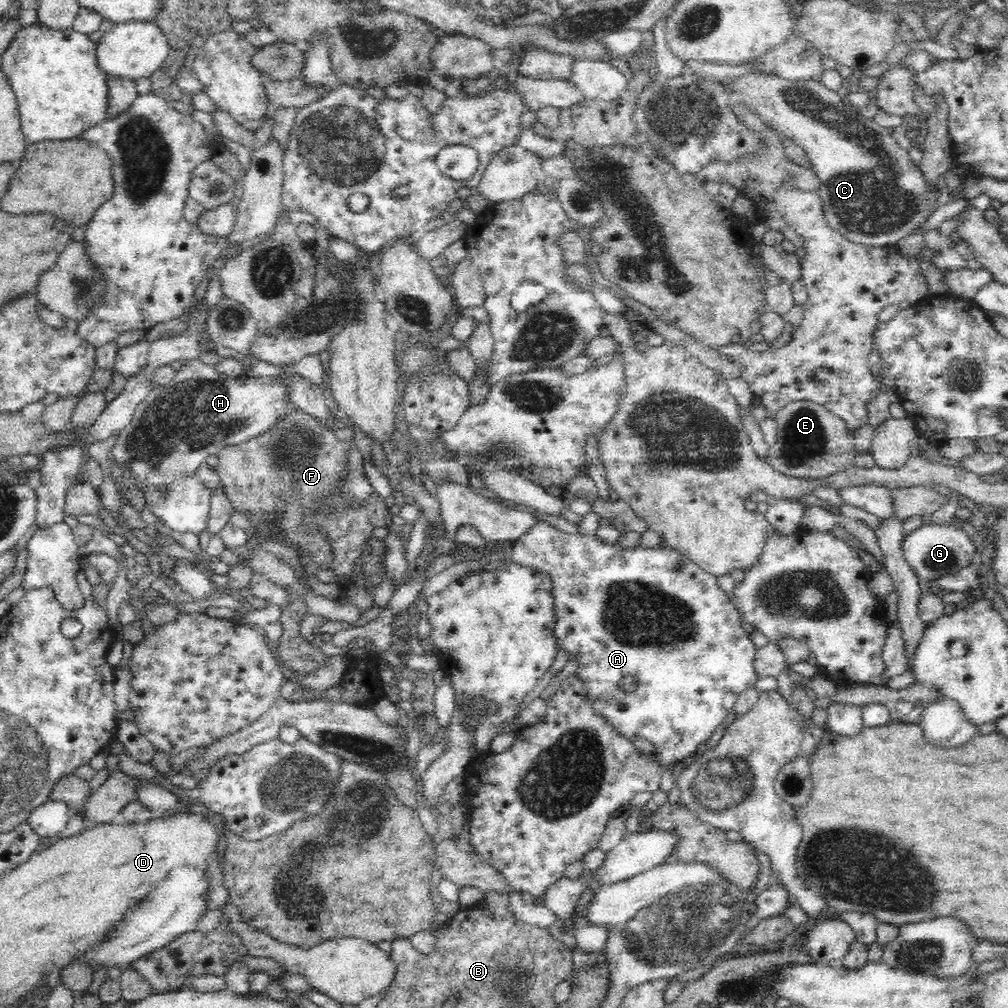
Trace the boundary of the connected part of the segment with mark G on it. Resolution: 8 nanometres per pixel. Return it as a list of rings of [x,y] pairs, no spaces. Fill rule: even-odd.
[[[931,522],[929,525],[922,525],[905,535],[904,544],[902,544],[906,559],[910,567],[918,577],[934,581],[942,579],[944,576],[956,574],[958,570],[968,566],[973,557],[977,557],[978,546],[974,544],[972,536],[960,528],[953,525],[938,525]]]

